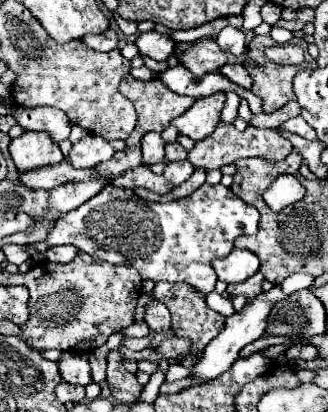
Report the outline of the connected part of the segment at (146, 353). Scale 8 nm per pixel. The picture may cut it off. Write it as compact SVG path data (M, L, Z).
M120 346L119 347L120 352L124 354L124 357L129 360L135 360L135 361L140 361L143 359L148 359L153 352L153 349L151 348L146 348L142 351L132 351L125 346Z

